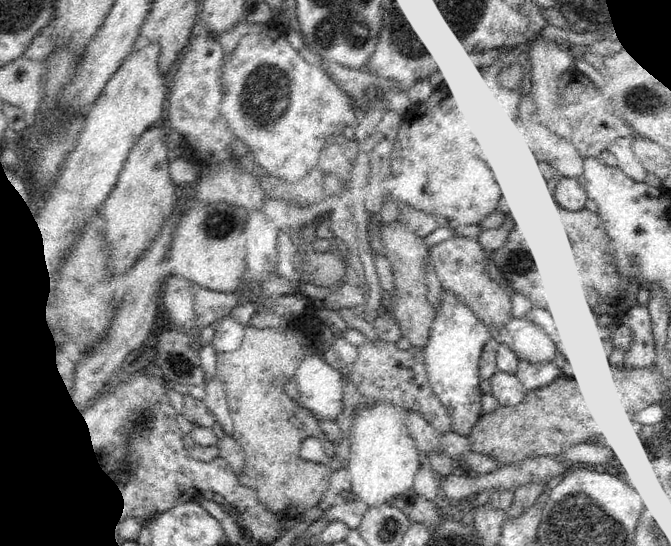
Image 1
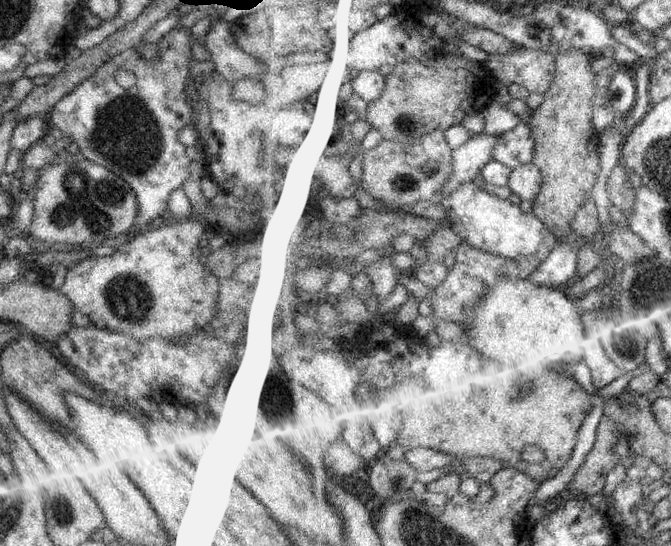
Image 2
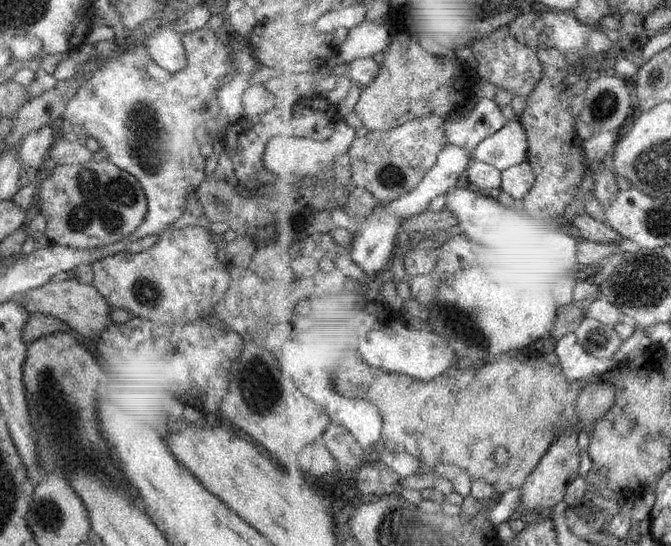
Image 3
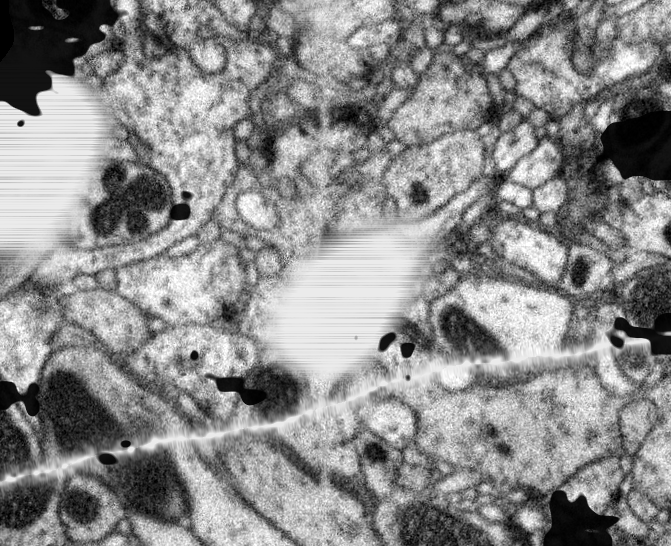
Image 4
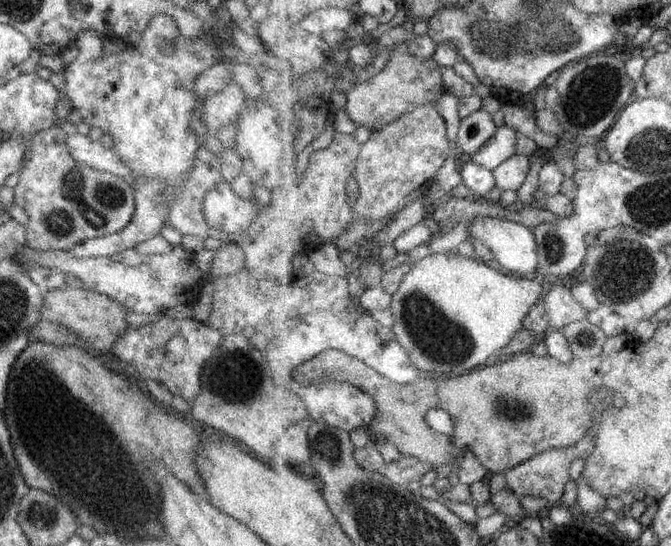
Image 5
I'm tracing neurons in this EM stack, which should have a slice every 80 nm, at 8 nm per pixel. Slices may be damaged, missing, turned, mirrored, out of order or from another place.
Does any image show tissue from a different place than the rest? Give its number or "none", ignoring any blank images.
none

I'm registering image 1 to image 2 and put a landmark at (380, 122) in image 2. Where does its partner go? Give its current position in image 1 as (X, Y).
(508, 232)

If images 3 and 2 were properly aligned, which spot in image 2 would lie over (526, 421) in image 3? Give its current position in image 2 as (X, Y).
(554, 421)

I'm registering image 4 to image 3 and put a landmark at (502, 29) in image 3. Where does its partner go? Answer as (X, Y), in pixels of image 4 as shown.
(546, 48)

